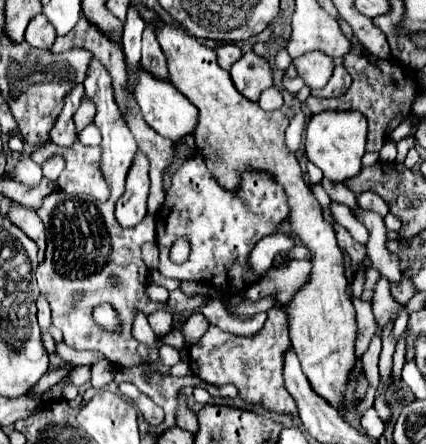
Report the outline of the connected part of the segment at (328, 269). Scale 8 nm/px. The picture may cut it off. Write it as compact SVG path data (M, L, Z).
M169 24L157 32L157 40L167 56L171 84L199 108L199 126L193 136L197 154L205 158L215 180L225 190L237 192L243 172L265 172L285 190L291 236L311 252L309 262L313 268L309 280L289 300L289 306L283 306L283 312L289 314L291 344L313 390L339 408L347 376L357 360L353 348L357 334L355 310L351 304L349 282L345 278L343 254L337 248L333 226L325 220L321 204L305 184L295 154L291 154L285 146L285 128L289 120L281 110L263 112L257 102L245 100L245 96L235 90L231 76L217 64L213 48L199 44L195 38Z

